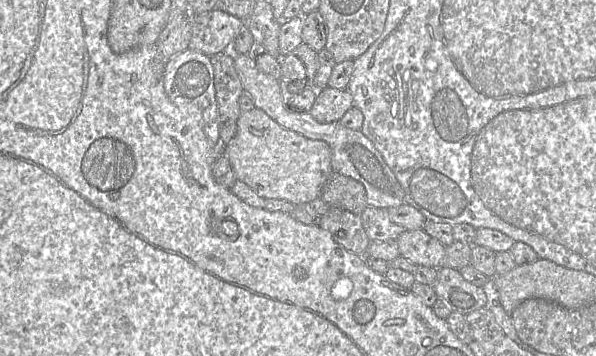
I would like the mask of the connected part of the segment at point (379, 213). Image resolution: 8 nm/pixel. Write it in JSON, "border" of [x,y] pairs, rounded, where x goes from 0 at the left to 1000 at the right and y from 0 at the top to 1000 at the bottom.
{"border":[[[616,576],[604,612],[621,677],[664,674],[674,652],[681,649],[653,615],[649,584]]]}

